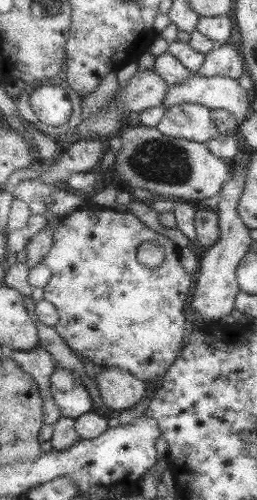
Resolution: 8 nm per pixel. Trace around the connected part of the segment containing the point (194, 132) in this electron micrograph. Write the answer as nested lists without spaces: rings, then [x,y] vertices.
[[[194,103],[172,107],[161,117],[158,128],[164,135],[198,143],[208,143],[219,137],[212,109]]]

